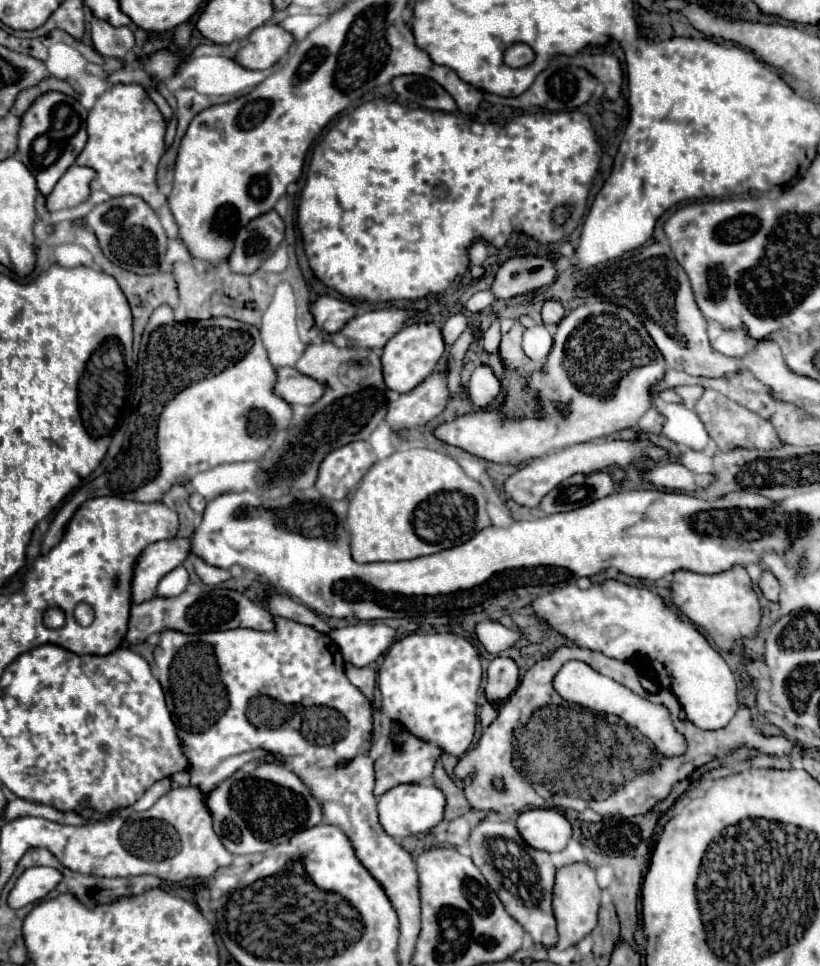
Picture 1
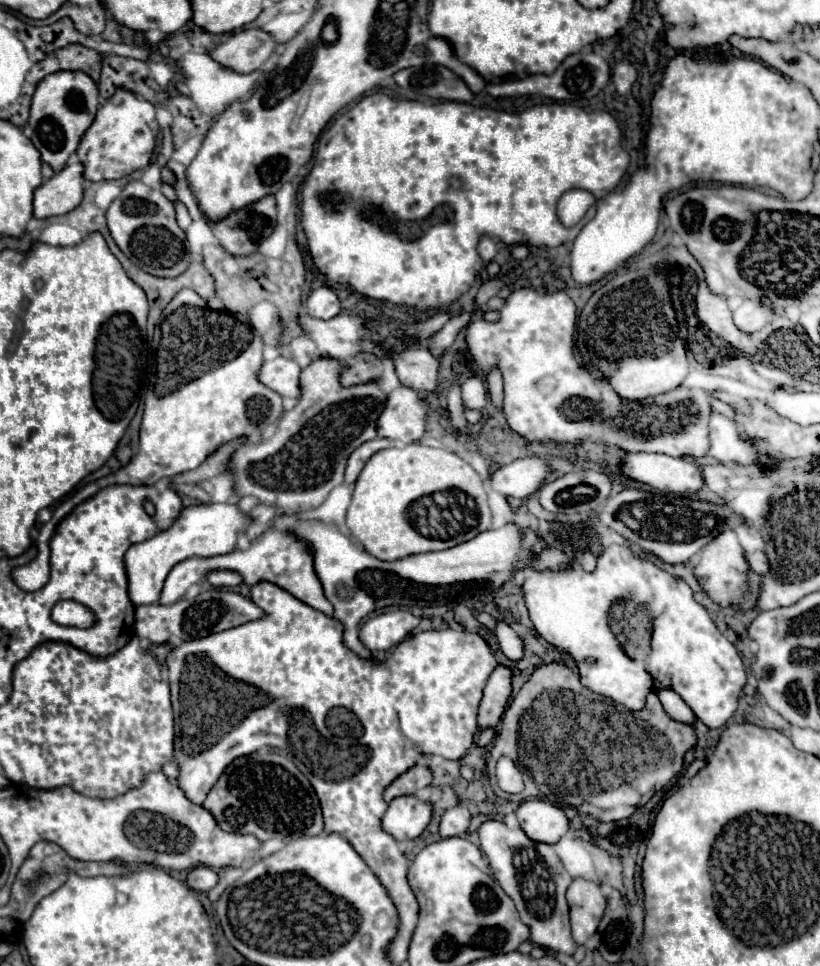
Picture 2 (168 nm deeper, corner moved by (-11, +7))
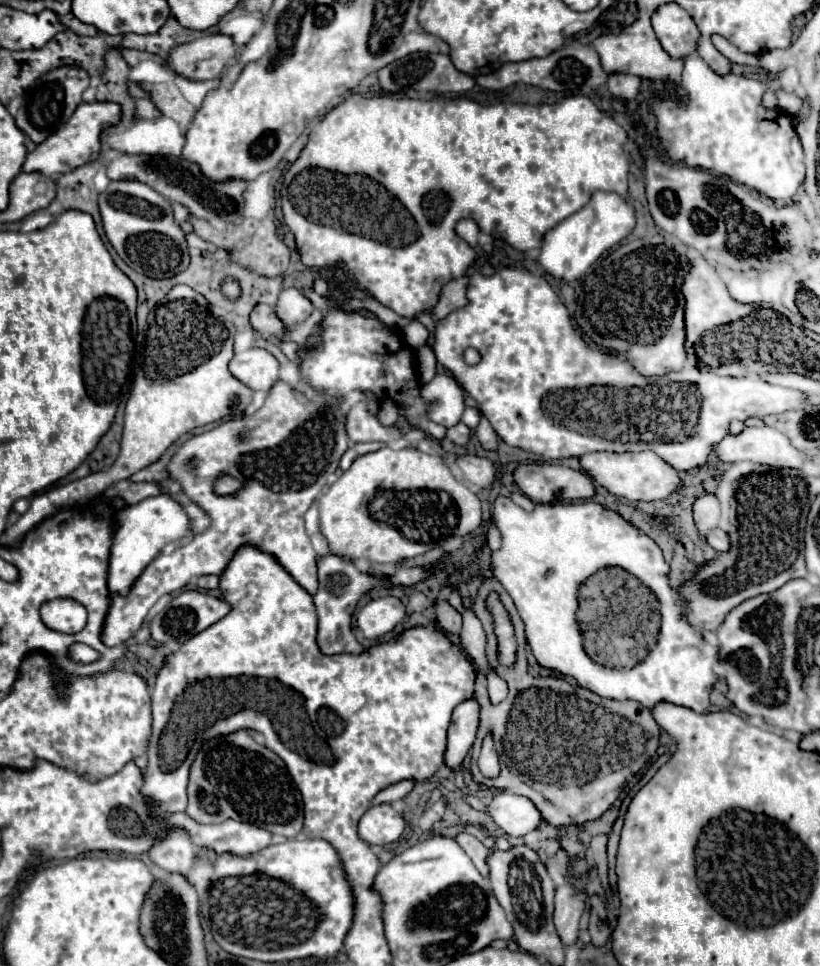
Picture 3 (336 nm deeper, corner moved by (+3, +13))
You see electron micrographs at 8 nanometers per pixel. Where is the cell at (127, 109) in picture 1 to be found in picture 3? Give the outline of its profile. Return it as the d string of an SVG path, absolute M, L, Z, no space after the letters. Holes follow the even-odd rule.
M90 102L80 104L72 118L62 126L62 130L54 132L50 138L46 138L42 144L36 146L32 154L26 156L26 162L22 166L24 172L42 172L44 176L58 176L66 174L74 168L86 166L100 156L100 144L102 144L102 132L116 126L122 120L122 106L116 102Z

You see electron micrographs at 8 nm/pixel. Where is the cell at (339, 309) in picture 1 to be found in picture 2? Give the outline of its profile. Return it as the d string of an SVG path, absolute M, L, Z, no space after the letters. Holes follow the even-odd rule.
M322 286L322 288L316 288L310 292L308 300L306 300L306 312L314 318L320 318L320 320L330 320L332 316L340 314L340 302L338 302L338 296Z

